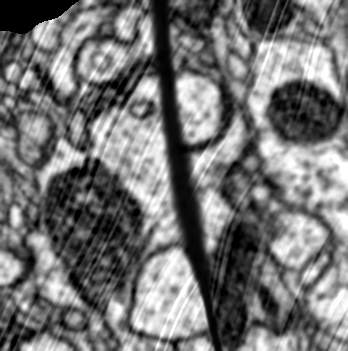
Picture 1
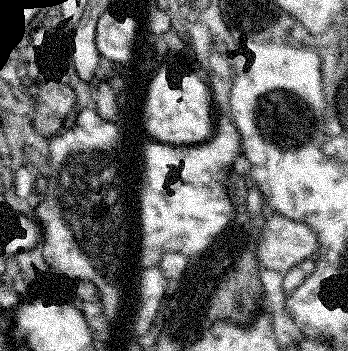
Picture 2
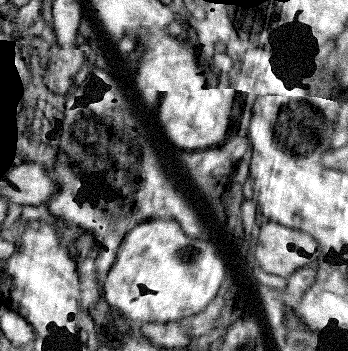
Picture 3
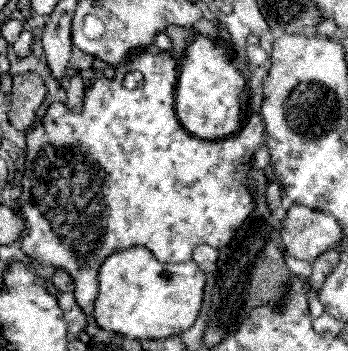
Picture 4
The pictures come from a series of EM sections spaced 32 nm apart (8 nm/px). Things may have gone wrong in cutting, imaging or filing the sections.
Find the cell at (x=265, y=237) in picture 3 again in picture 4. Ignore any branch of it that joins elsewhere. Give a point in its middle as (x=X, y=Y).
(x=308, y=233)

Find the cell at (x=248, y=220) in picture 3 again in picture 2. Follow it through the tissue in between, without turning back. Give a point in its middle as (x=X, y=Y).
(x=254, y=200)

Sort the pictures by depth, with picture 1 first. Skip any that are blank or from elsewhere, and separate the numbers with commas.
1, 2, 4, 3

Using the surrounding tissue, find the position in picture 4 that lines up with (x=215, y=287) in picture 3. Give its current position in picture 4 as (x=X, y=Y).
(x=198, y=306)

